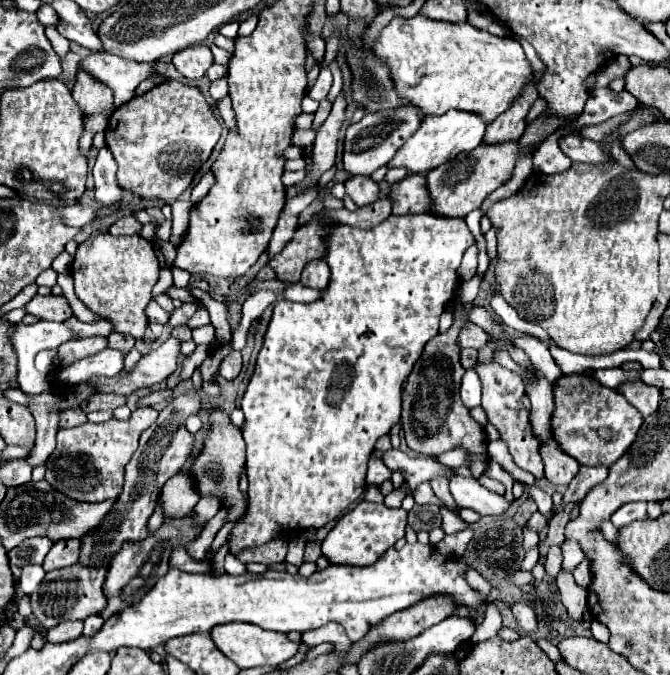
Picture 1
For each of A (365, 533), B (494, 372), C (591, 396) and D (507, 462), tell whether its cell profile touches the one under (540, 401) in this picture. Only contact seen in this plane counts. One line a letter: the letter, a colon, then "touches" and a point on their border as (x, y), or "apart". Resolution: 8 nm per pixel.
A: apart
B: touches (532, 427)
C: touches (552, 411)
D: apart

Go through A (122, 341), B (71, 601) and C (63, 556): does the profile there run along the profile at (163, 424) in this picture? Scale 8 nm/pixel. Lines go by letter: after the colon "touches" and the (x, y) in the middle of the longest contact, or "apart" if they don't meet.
A: apart
B: touches (85, 564)
C: touches (80, 550)

